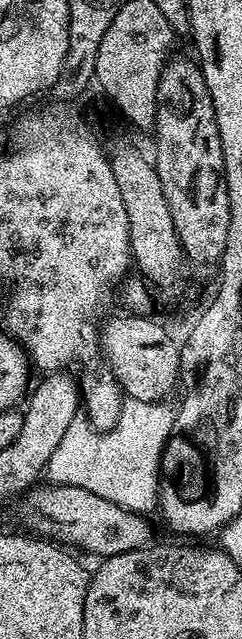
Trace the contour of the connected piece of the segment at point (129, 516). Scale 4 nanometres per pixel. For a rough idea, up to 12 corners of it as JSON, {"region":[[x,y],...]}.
{"region":[[77,486],[23,495],[29,531],[101,559],[153,541],[143,513]]}

